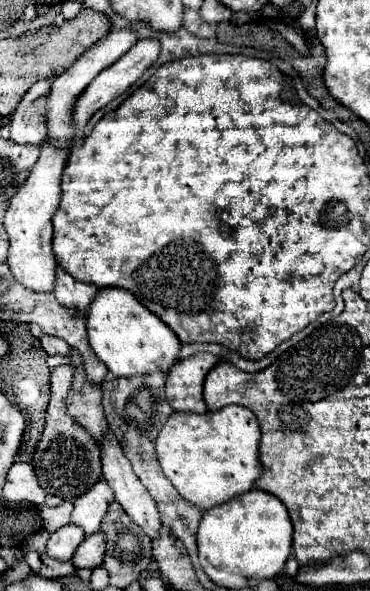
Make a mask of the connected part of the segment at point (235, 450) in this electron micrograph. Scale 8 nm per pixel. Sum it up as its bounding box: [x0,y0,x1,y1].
[156,405,260,511]

